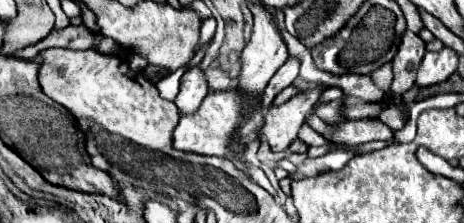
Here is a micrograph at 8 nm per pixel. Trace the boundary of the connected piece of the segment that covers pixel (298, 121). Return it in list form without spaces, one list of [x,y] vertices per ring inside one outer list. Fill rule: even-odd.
[[[324,88],[304,90],[302,94],[290,98],[282,106],[268,106],[264,110],[264,128],[262,134],[266,136],[272,152],[282,152],[296,140],[300,126],[304,124],[304,116],[308,110],[318,102]]]

